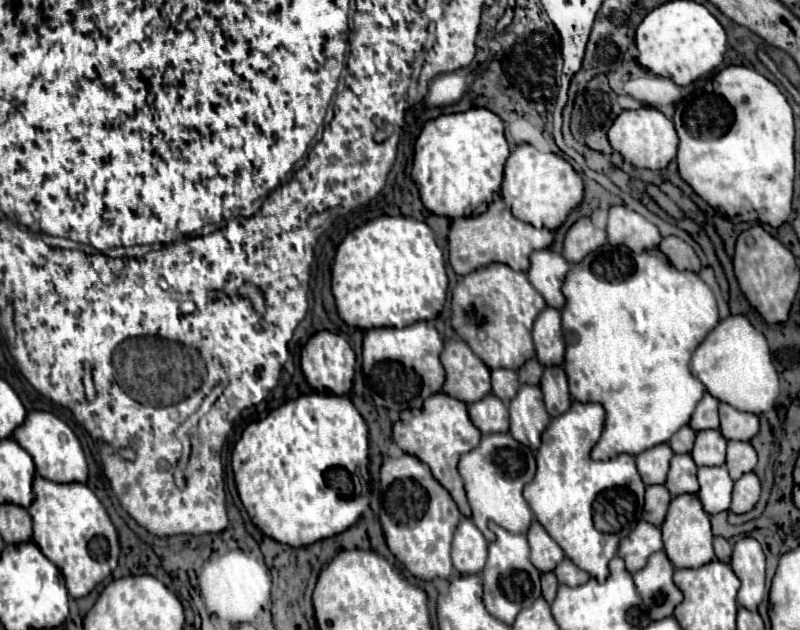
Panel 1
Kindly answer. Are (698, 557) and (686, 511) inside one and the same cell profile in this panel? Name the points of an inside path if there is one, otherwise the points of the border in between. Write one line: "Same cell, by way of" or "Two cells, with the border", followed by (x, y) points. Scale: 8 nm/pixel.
Same cell, by way of (691, 534)

